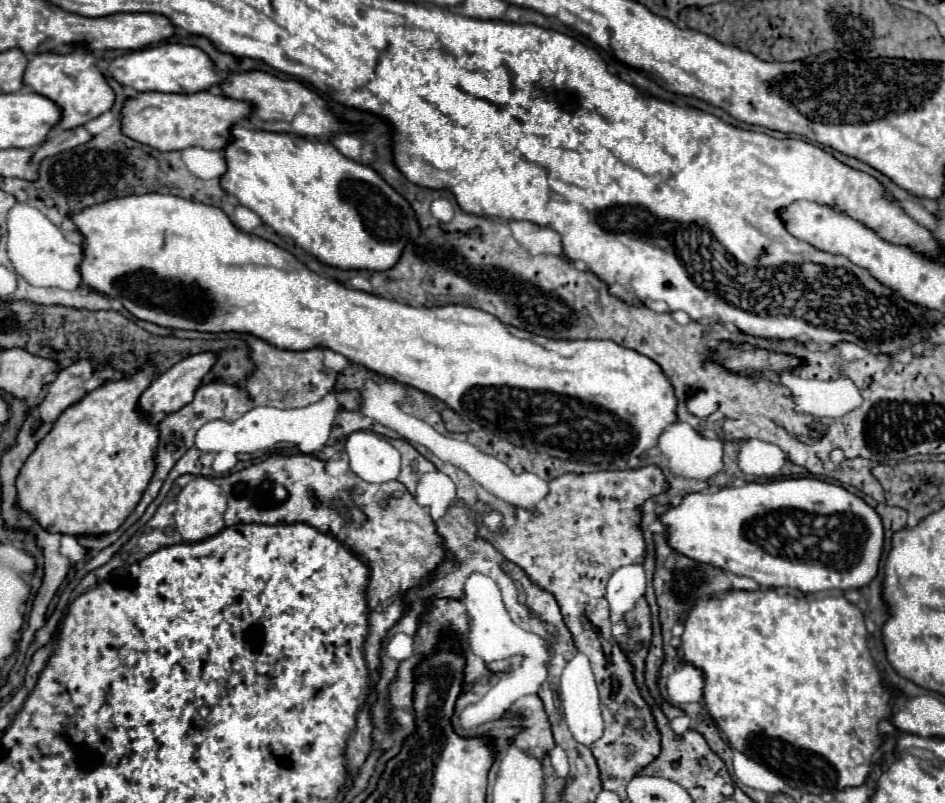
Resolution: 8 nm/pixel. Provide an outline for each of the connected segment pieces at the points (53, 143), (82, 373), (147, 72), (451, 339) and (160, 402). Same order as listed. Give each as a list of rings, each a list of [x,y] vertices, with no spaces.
[[[76,127],[76,129],[56,129],[44,145],[40,145],[32,157],[32,163],[40,163],[42,159],[50,157],[50,155],[56,155],[56,153],[62,153],[62,151],[68,151],[68,149],[74,149],[78,145],[84,145],[92,139],[92,133],[88,133],[84,127]]]
[[[76,361],[72,367],[66,367],[56,373],[54,383],[48,387],[44,401],[38,405],[40,423],[54,423],[62,411],[76,405],[84,397],[82,383],[92,377],[94,369],[90,361]]]
[[[160,43],[134,53],[126,53],[124,57],[114,59],[108,65],[108,73],[116,81],[126,87],[132,87],[140,93],[158,91],[158,93],[196,93],[206,91],[210,87],[220,85],[224,79],[216,71],[214,61],[198,47],[180,45],[180,43]]]
[[[146,193],[146,195],[130,195],[122,199],[112,199],[94,207],[88,207],[76,215],[72,215],[72,221],[78,225],[80,233],[84,235],[84,261],[80,263],[80,273],[82,281],[92,287],[94,291],[116,297],[120,303],[136,317],[142,321],[156,323],[160,327],[170,327],[170,329],[194,329],[194,331],[204,331],[204,333],[250,333],[278,349],[332,349],[334,353],[344,355],[348,361],[366,367],[370,371],[376,371],[378,375],[390,377],[394,381],[400,381],[404,385],[410,385],[414,389],[420,389],[442,403],[446,403],[450,409],[454,409],[460,417],[468,417],[478,421],[482,427],[492,431],[496,437],[502,437],[510,441],[512,445],[524,447],[528,451],[536,451],[540,455],[550,455],[558,459],[570,459],[578,463],[620,463],[628,461],[632,457],[640,457],[652,447],[658,445],[658,437],[664,433],[664,429],[672,423],[678,421],[676,407],[678,399],[674,397],[674,387],[670,385],[670,379],[662,373],[662,367],[654,363],[650,357],[626,349],[614,341],[596,341],[596,339],[548,339],[548,337],[538,337],[536,333],[526,333],[526,329],[514,329],[512,325],[506,325],[498,321],[490,313],[482,313],[480,309],[474,307],[464,307],[464,305],[444,305],[444,307],[414,307],[408,303],[400,303],[396,299],[386,299],[380,295],[364,293],[364,291],[354,291],[348,289],[332,279],[320,277],[318,273],[310,271],[304,263],[300,263],[290,251],[274,245],[272,241],[266,241],[258,235],[244,233],[232,225],[228,215],[212,205],[188,201],[176,195],[162,195],[162,193]]]
[[[198,353],[182,359],[180,363],[176,363],[156,379],[152,379],[148,389],[138,399],[138,411],[144,413],[146,417],[154,417],[158,413],[166,413],[166,415],[176,413],[178,409],[182,409],[182,405],[188,405],[192,401],[196,389],[200,387],[202,377],[210,371],[212,365],[214,365],[214,353]]]

